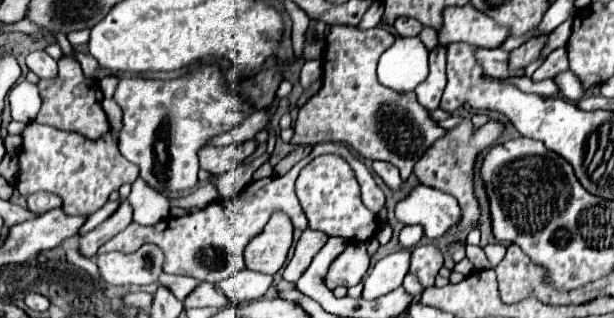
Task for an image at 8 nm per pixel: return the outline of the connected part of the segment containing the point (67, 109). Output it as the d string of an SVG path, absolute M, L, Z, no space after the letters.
M60 57L56 79L40 79L38 89L42 95L42 109L36 117L38 123L52 125L64 131L78 131L88 139L98 139L108 131L108 119L102 109L102 91L96 79L88 79L82 73L80 61L74 57Z

